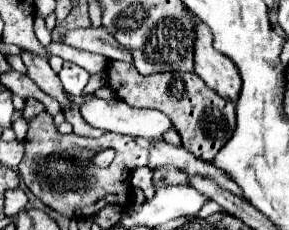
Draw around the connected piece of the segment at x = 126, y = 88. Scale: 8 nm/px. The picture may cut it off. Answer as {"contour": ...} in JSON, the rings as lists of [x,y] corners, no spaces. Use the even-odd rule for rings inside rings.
{"contour":[[[109,61],[105,73],[109,87],[127,105],[173,113],[173,127],[177,129],[183,147],[203,161],[213,161],[217,151],[231,139],[235,131],[235,103],[219,97],[213,89],[207,89],[203,79],[195,73],[159,73],[143,77],[131,63],[125,61]]]}

